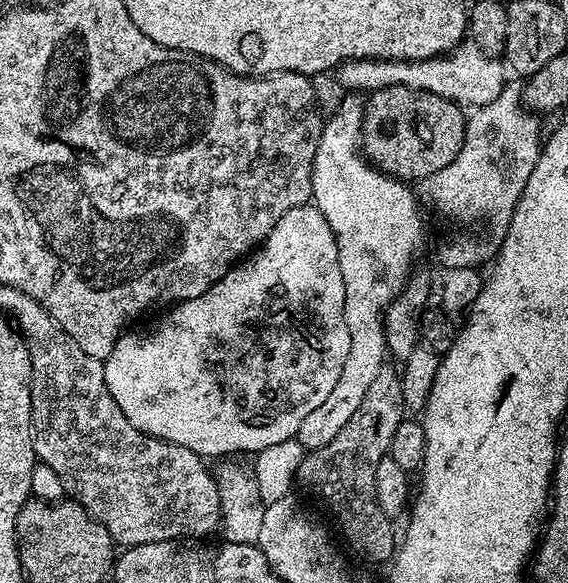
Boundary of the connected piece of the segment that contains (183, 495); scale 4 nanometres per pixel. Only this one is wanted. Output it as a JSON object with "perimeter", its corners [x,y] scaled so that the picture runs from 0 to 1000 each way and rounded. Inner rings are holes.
{"perimeter":[[[160,623],[155,635],[146,635],[141,642],[104,645],[99,659],[102,659],[104,669],[111,672],[111,679],[60,676],[55,683],[55,731],[58,734],[62,779],[72,794],[92,799],[92,806],[99,806],[106,827],[113,827],[118,846],[151,871],[153,882],[162,892],[173,894],[183,902],[185,909],[190,909],[202,935],[238,940],[243,933],[259,933],[261,930],[289,930],[290,926],[320,930],[329,923],[363,923],[368,921],[363,919],[368,913],[380,911],[382,914],[386,911],[391,897],[391,875],[382,840],[387,834],[382,825],[377,827],[375,820],[370,818],[370,810],[363,804],[364,791],[324,765],[299,762],[294,755],[276,755],[275,750],[261,748],[239,731],[232,731],[232,724],[225,724],[225,717],[218,717],[211,696],[204,696],[204,683],[197,683],[197,676],[190,669],[178,623]]]}

